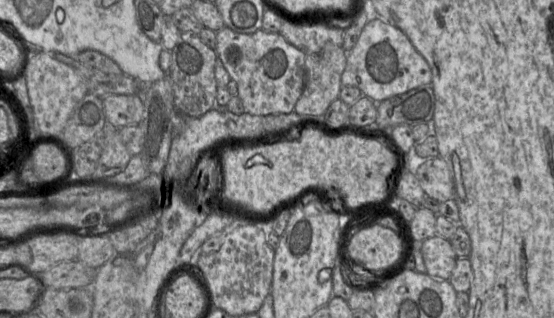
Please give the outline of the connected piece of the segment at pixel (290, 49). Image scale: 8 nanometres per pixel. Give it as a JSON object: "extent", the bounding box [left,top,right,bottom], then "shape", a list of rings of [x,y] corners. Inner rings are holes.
{"extent":[216,27,306,114],"shape":[[[224,27],[216,32],[216,53],[238,88],[246,113],[288,114],[294,111],[306,84],[306,52],[289,43],[280,33],[260,29],[243,34]]]}

